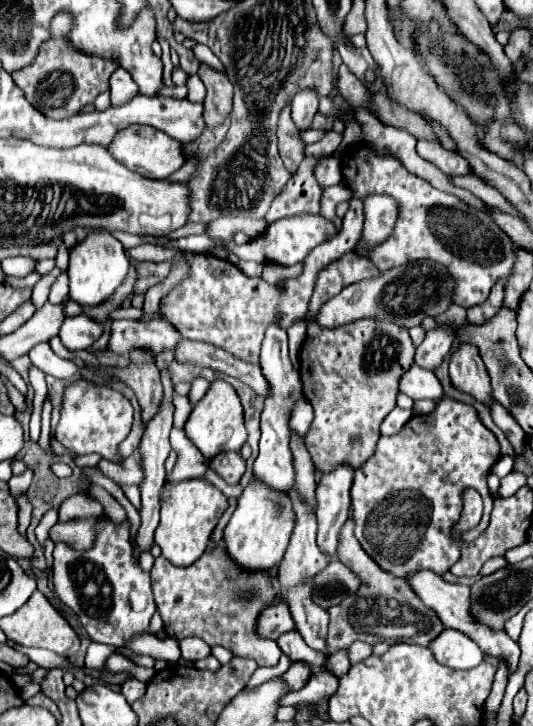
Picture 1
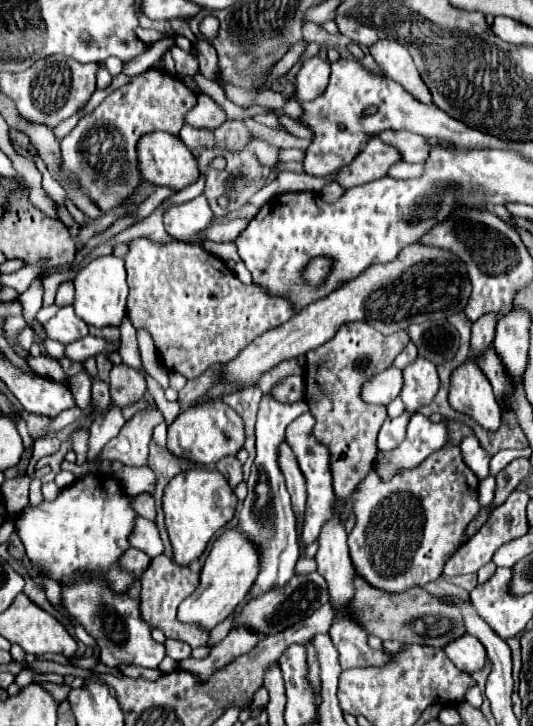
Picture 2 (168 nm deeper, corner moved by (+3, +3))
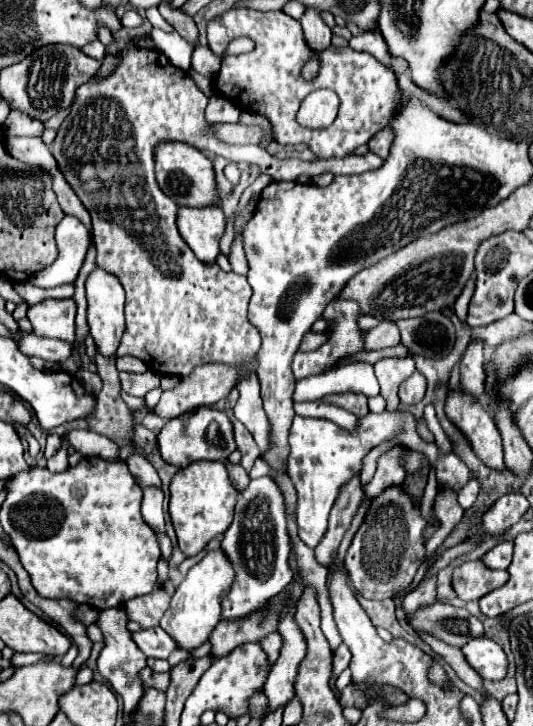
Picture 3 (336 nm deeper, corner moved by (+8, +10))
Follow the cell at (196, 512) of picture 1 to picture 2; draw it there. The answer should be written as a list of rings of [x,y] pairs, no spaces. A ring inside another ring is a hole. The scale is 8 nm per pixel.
[[[191,469],[175,475],[163,491],[165,527],[173,547],[173,561],[177,565],[189,565],[197,559],[209,539],[233,517],[237,497],[225,477],[217,469]]]

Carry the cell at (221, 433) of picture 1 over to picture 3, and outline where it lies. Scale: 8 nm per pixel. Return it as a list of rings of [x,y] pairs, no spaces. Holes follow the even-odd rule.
[[[198,408],[196,412],[192,412],[192,416],[180,416],[180,420],[166,422],[162,432],[158,434],[158,450],[162,460],[176,468],[186,468],[188,464],[198,460],[224,462],[236,450],[232,424],[224,412],[212,408]]]

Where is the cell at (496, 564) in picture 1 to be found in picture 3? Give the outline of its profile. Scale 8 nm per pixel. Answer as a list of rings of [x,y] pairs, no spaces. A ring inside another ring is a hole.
[[[472,560],[456,566],[452,572],[452,588],[462,602],[470,602],[470,600],[478,602],[482,596],[504,586],[506,582],[508,582],[506,570],[492,572]]]

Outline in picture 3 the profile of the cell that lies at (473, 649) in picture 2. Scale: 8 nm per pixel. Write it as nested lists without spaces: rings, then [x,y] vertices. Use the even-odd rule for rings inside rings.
[[[476,638],[462,646],[462,652],[470,666],[484,680],[502,680],[508,674],[508,658],[506,652],[490,638]]]

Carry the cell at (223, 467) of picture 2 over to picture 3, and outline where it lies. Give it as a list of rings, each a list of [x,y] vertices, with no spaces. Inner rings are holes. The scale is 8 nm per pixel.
[[[226,462],[226,466],[228,466],[228,474],[230,474],[230,482],[232,482],[232,486],[234,486],[236,490],[242,492],[242,490],[248,486],[248,482],[250,482],[248,472],[246,472],[242,466],[230,464],[230,462]]]

